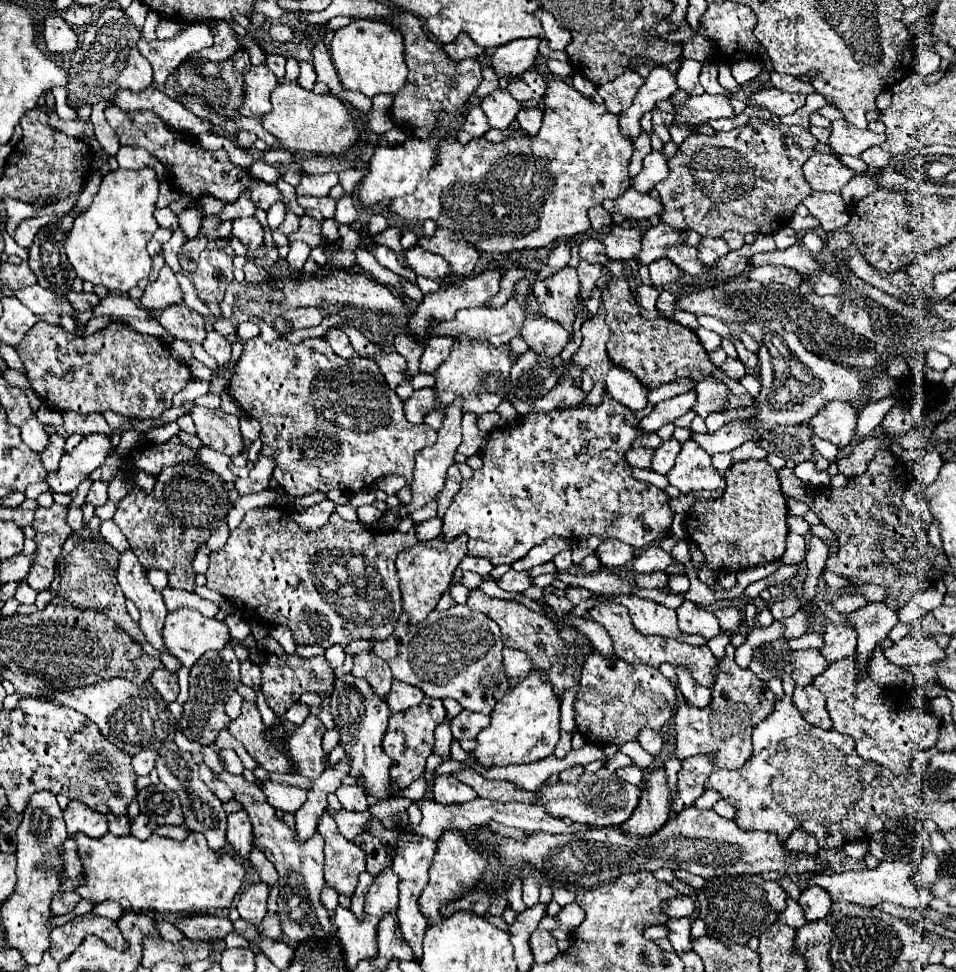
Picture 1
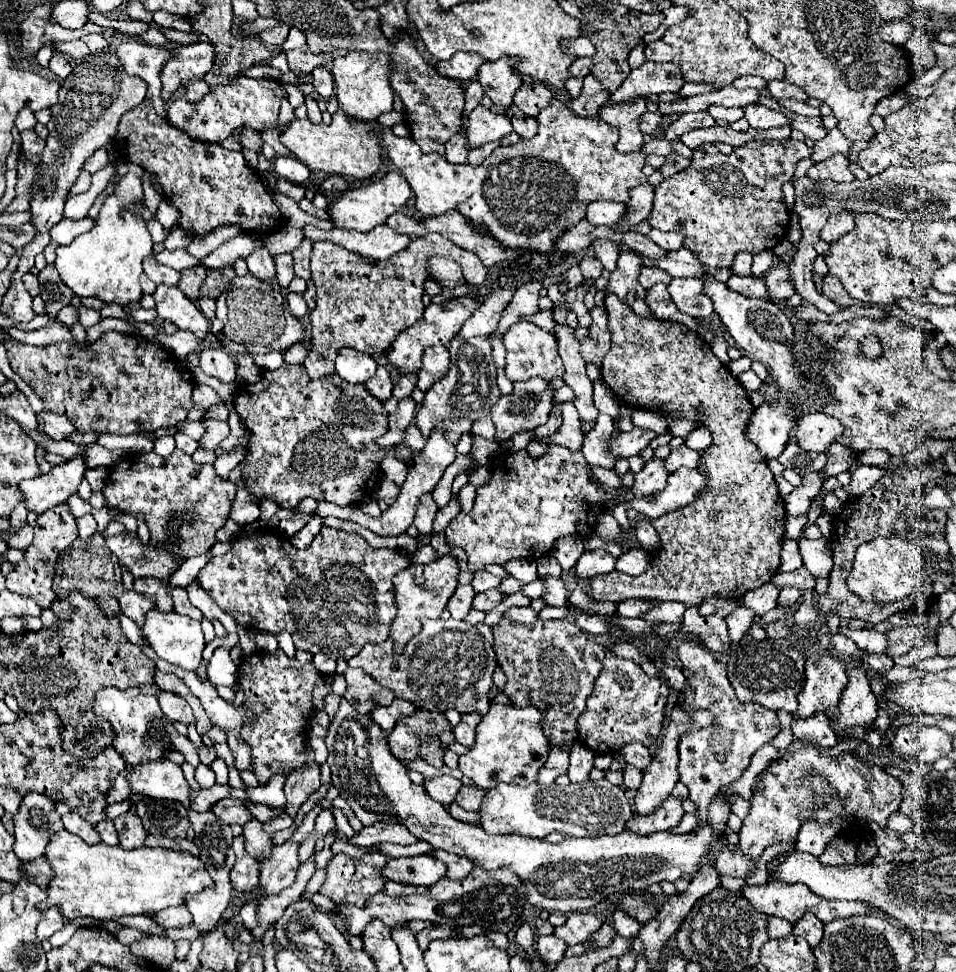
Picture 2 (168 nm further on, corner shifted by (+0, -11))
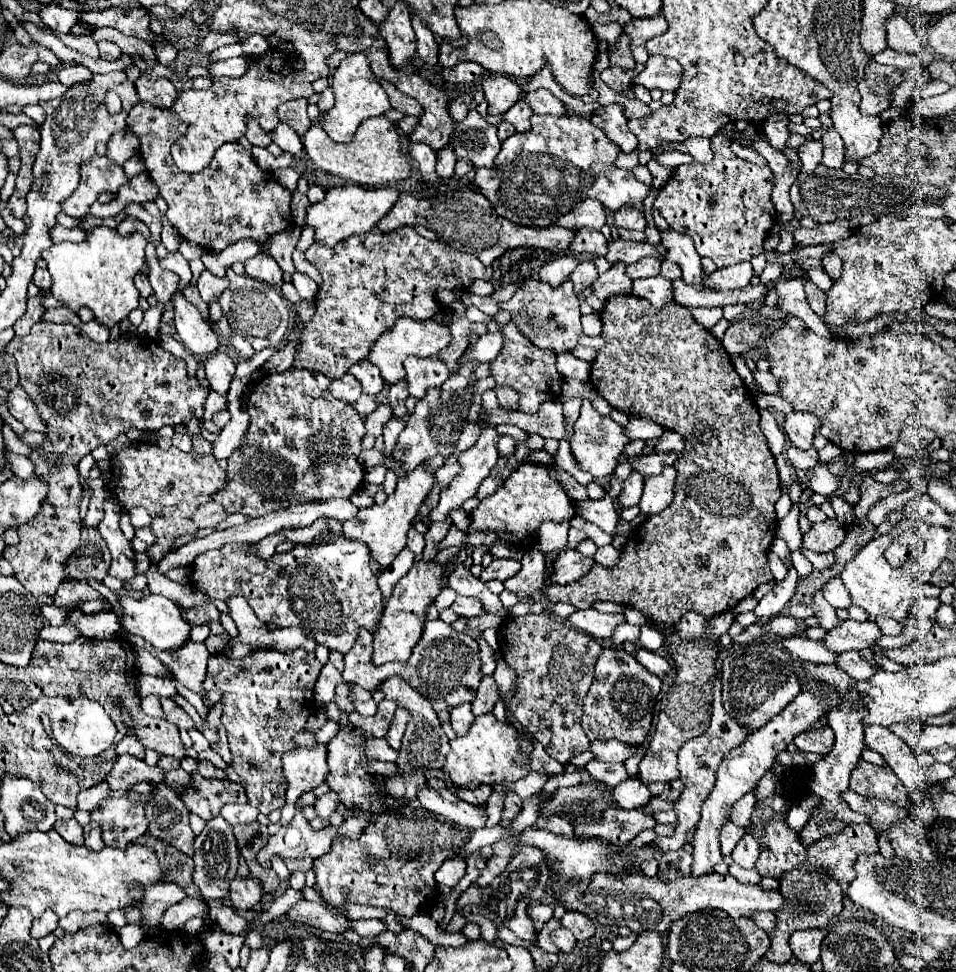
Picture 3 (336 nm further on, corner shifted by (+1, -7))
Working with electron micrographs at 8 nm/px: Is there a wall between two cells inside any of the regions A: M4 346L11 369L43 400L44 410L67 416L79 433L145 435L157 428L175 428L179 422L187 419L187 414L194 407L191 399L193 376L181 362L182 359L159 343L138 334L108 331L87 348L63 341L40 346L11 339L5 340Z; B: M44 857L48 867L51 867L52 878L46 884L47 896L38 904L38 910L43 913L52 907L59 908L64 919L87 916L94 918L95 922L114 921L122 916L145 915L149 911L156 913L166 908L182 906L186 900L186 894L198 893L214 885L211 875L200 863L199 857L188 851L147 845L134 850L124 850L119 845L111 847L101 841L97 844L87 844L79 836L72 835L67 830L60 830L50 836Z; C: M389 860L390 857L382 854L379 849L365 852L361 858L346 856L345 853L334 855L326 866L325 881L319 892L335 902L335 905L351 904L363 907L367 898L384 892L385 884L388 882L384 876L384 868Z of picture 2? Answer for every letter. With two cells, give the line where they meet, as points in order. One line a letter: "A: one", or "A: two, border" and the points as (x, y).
A: one
B: one
C: one

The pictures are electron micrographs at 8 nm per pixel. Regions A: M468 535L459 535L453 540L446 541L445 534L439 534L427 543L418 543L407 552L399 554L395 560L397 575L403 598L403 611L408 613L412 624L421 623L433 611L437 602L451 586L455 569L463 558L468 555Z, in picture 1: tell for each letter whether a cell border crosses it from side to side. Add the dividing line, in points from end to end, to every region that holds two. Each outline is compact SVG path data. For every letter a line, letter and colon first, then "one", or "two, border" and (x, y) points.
A: one

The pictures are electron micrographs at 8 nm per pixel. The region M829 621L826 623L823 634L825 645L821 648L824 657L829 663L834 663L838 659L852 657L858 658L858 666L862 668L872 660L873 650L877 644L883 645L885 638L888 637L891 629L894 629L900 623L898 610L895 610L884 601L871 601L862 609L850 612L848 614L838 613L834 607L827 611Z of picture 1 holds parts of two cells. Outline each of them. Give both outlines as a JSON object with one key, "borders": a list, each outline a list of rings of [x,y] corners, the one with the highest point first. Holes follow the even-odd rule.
{"borders":[[[[871,601],[862,609],[848,614],[838,613],[834,607],[827,611],[829,620],[834,622],[850,621],[857,633],[856,657],[862,668],[872,660],[873,650],[877,644],[883,645],[891,629],[900,623],[898,610],[884,601]]],[[[829,620],[825,626],[823,640],[825,645],[821,648],[824,657],[829,663],[838,659],[856,655],[857,633],[850,621],[834,622]]]]}

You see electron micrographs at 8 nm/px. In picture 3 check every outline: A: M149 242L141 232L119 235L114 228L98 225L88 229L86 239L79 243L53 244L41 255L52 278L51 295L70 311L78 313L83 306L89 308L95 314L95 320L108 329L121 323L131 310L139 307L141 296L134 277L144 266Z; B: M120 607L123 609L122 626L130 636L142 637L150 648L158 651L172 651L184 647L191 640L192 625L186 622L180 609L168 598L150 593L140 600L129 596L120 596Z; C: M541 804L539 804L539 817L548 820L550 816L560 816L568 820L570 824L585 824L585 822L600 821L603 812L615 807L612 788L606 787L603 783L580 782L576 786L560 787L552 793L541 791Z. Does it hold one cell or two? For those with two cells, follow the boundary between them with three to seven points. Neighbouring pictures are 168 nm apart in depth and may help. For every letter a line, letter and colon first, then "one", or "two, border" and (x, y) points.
A: one
B: one
C: one

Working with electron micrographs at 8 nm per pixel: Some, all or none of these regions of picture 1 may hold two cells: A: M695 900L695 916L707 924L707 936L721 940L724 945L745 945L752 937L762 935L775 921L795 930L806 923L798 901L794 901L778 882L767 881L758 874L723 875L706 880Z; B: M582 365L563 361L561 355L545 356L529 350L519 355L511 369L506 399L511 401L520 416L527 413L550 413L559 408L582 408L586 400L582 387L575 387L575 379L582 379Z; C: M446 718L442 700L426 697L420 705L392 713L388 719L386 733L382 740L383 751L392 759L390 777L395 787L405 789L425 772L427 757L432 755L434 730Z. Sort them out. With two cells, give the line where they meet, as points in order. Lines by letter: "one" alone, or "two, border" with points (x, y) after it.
A: two, border (789, 895), (786, 899), (786, 905), (776, 917), (777, 920)
B: one
C: one

